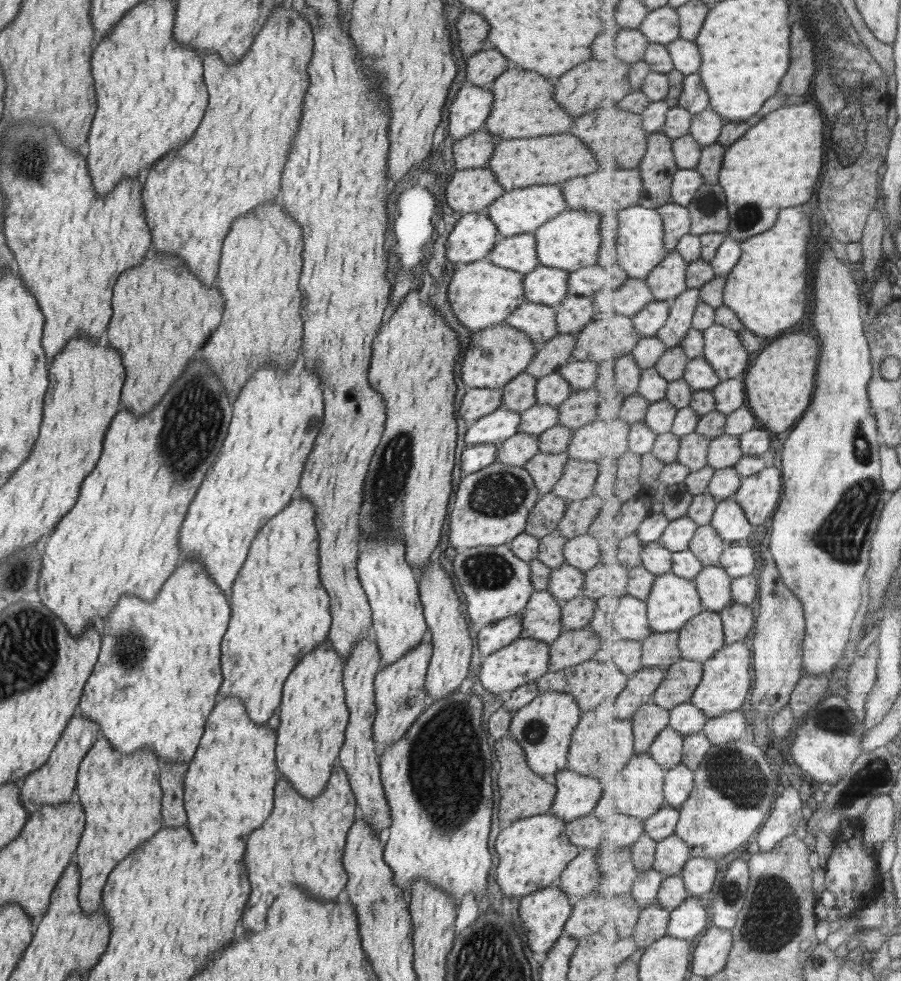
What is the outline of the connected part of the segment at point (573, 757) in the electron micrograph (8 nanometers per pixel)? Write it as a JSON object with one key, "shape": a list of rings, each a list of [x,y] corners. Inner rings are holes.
{"shape":[[[586,711],[582,713],[572,734],[572,744],[567,754],[567,769],[600,780],[609,775],[616,777],[638,753],[633,719],[600,718],[595,711]]]}

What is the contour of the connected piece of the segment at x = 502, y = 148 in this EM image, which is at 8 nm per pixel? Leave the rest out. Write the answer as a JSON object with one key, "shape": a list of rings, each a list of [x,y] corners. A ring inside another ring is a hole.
{"shape":[[[570,134],[538,136],[538,138],[504,139],[496,144],[487,167],[506,191],[534,185],[559,185],[574,176],[586,176],[600,170],[590,150]]]}

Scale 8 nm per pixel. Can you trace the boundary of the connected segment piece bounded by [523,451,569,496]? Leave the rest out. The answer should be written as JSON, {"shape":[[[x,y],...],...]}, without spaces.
{"shape":[[[567,451],[558,454],[539,452],[523,466],[534,479],[540,496],[553,491],[556,482],[562,476],[568,458]]]}

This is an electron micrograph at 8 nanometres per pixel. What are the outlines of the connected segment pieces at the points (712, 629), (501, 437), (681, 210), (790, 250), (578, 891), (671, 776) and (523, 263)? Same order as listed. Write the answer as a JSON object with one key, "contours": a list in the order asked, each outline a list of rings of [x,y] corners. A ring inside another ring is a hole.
{"contours":[[[[707,610],[680,631],[681,648],[686,659],[703,663],[713,659],[727,646],[727,630],[721,613]]],[[[500,406],[495,412],[480,418],[468,427],[466,445],[498,444],[519,433],[520,414]]],[[[676,201],[659,208],[666,225],[666,248],[671,252],[679,247],[683,236],[693,232],[693,216],[689,206]]],[[[801,207],[785,208],[772,230],[742,243],[744,256],[728,275],[726,305],[738,312],[745,325],[763,337],[779,337],[800,324],[808,314],[812,220]]],[[[598,849],[582,850],[566,866],[557,884],[564,895],[570,899],[570,905],[598,891],[602,876],[598,869]]],[[[686,763],[667,770],[667,797],[671,805],[684,808],[697,787],[697,770]]],[[[532,232],[499,238],[489,255],[496,266],[524,275],[540,265]]]]}

